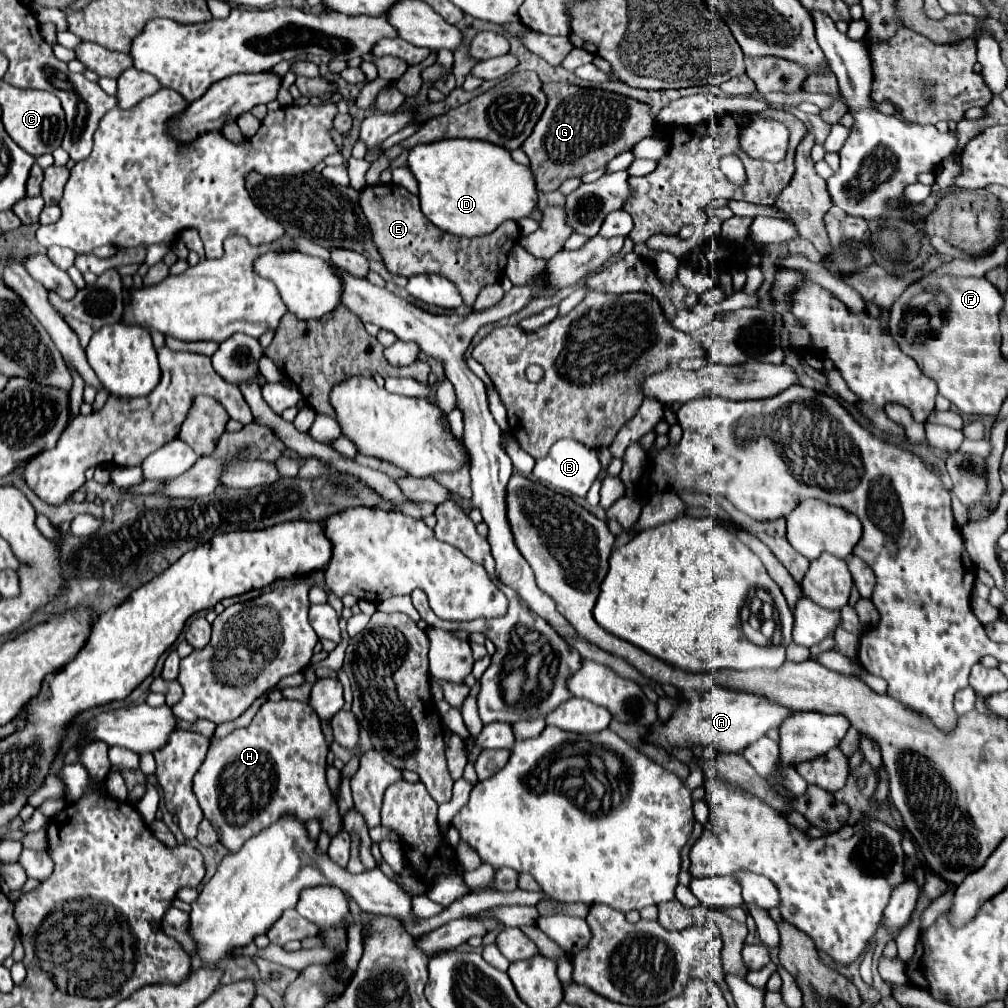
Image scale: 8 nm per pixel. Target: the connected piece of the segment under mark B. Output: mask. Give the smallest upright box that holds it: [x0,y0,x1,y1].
[533,439,601,497]

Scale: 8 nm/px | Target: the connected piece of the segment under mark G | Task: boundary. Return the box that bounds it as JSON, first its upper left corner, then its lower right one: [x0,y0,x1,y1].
[523,83,659,191]

